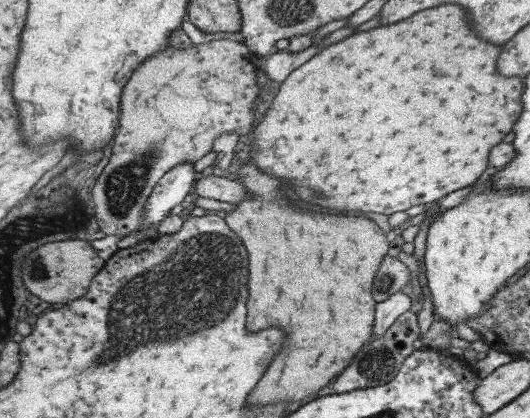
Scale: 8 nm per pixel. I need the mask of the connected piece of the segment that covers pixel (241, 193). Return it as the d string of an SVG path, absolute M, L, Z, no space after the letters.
M208 175L196 182L195 192L202 198L214 198L220 202L236 205L251 197L246 189L239 181L230 180L226 176Z

